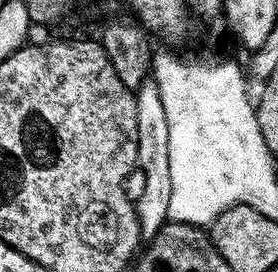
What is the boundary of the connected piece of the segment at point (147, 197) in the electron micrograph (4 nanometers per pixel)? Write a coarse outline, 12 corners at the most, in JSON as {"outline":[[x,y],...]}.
{"outline":[[154,80],[135,93],[139,232],[168,224],[169,119]]}

